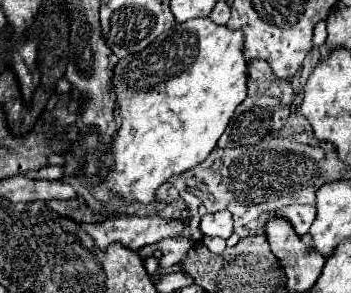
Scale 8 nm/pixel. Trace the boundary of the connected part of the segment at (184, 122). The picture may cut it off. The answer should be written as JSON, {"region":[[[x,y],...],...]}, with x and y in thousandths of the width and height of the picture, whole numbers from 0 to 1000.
{"region":[[[541,65],[501,78],[484,106],[444,126],[410,174],[365,188],[325,235],[325,311],[342,358],[348,433],[319,468],[325,577],[308,611],[268,631],[262,666],[279,686],[308,679],[308,652],[370,686],[427,693],[439,652],[484,604],[558,570],[615,502],[627,461],[650,433],[667,372],[701,338],[701,201],[689,188],[689,106],[655,106],[644,85],[615,85],[604,65]]]}

